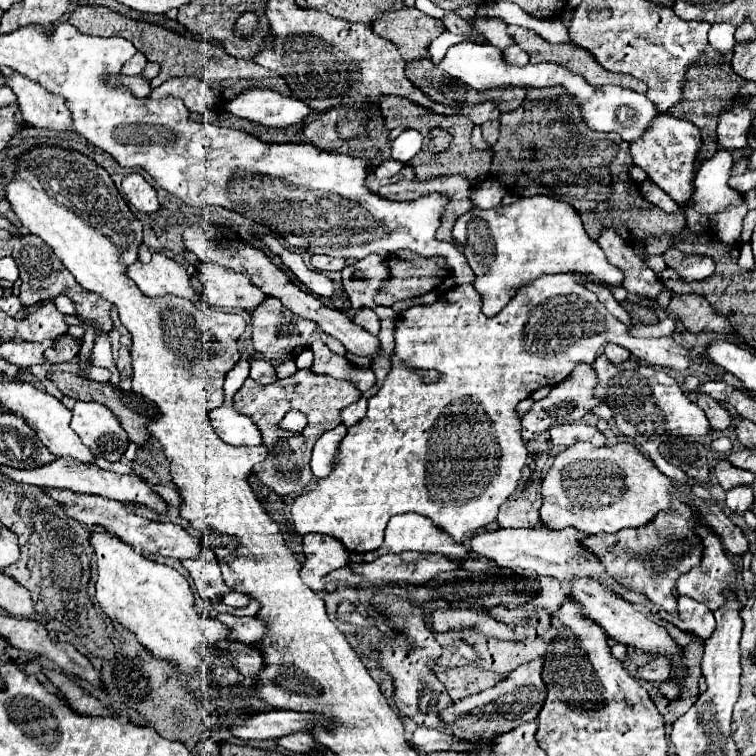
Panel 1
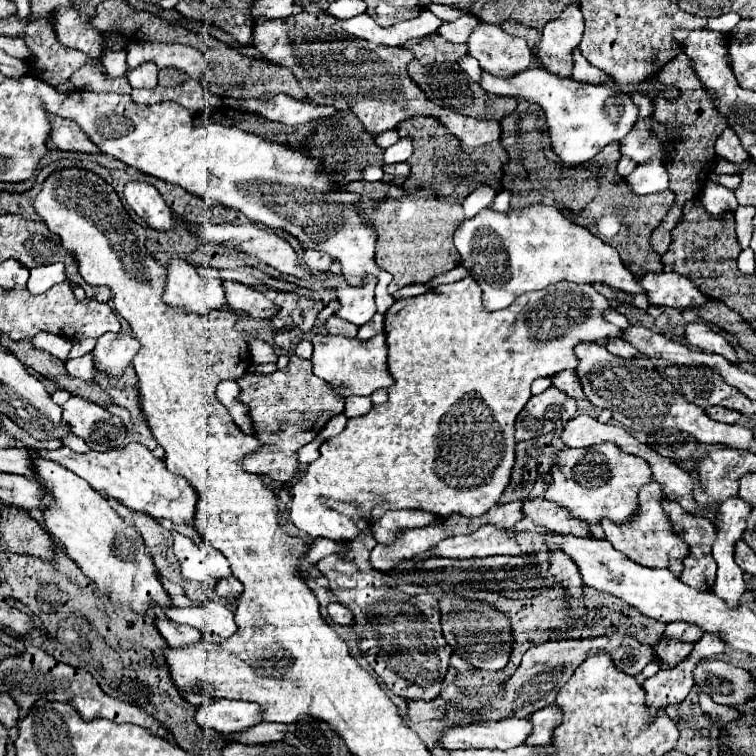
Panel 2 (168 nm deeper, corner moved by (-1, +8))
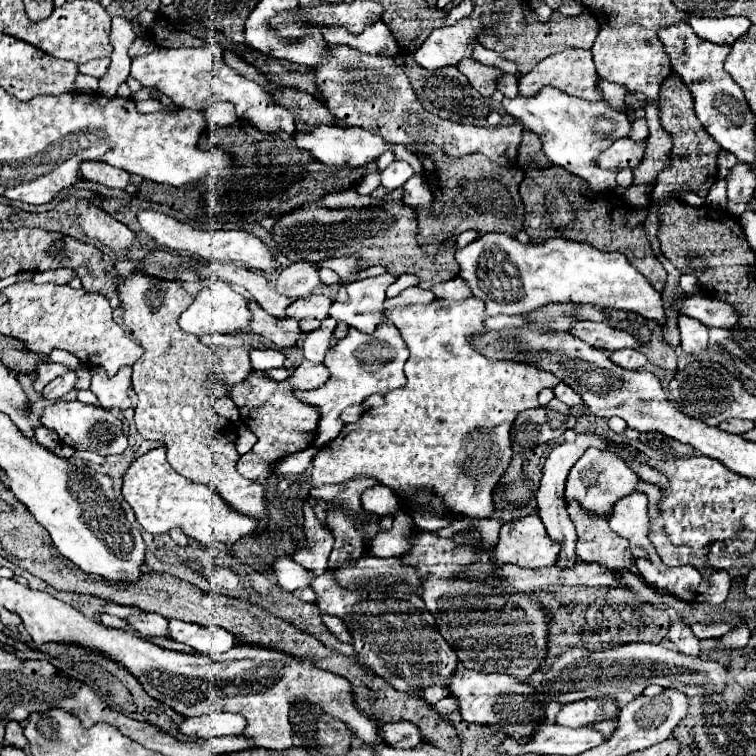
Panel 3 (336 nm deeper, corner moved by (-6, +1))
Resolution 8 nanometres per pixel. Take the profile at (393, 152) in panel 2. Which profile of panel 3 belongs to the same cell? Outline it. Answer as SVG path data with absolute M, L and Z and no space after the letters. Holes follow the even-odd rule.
M394 160L384 172L380 172L380 186L386 190L396 190L406 184L406 180L412 176L412 168L408 162L398 162Z

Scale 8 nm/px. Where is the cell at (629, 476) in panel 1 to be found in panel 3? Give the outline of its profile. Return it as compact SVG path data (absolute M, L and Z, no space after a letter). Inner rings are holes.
M588 448L582 454L582 458L572 466L566 480L564 496L566 496L566 502L576 500L584 510L608 516L612 514L612 508L620 498L630 496L636 490L636 484L638 484L638 476L632 472L632 468L626 466L626 462L620 456L598 448Z

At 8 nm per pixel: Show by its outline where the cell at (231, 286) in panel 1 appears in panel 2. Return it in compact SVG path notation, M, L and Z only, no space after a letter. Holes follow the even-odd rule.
M223 281L223 289L227 293L227 305L233 311L249 313L255 319L269 319L277 311L277 305L255 287L235 281Z

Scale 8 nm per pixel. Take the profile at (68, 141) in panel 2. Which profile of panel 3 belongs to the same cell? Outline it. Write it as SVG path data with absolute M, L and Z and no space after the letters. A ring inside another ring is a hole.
M84 162L82 164L82 176L86 180L92 180L92 182L98 182L98 184L104 184L108 188L114 188L114 190L124 190L130 182L130 174L120 170L120 168L114 168L114 166L108 166L108 164L98 164L98 162Z

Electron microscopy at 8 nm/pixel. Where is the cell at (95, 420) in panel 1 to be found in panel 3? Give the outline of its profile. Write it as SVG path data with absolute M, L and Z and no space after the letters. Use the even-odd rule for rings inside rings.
M60 400L60 402L54 402L44 408L44 416L40 422L46 428L54 430L64 444L68 444L76 450L90 450L90 452L96 452L102 456L110 456L110 454L122 454L128 446L122 422L110 410L104 410L100 406L82 404L78 400L74 400L74 402Z

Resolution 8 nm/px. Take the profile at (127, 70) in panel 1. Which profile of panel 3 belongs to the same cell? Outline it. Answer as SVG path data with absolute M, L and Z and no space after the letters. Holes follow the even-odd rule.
M100 58L100 60L90 60L86 64L80 64L78 66L78 72L90 74L90 76L96 76L96 78L102 78L108 72L108 66L110 66L110 58Z

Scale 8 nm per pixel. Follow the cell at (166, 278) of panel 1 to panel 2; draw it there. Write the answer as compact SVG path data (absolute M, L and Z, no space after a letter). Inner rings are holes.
M171 259L163 301L173 307L183 307L189 313L207 315L225 305L225 291L221 279L201 277L185 259Z

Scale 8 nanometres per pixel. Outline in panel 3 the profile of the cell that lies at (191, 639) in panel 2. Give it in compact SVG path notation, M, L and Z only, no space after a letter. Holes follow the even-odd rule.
M134 614L124 618L136 632L140 632L146 638L156 638L156 636L166 636L166 626L168 620L164 620L160 614Z

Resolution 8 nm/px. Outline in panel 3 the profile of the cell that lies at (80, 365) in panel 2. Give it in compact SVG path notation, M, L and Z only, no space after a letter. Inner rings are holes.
M68 372L68 376L60 376L60 378L56 378L54 382L50 382L50 384L44 388L42 396L44 396L46 400L58 400L58 398L64 396L68 390L72 390L74 382L76 382L76 374L74 374L74 372Z

